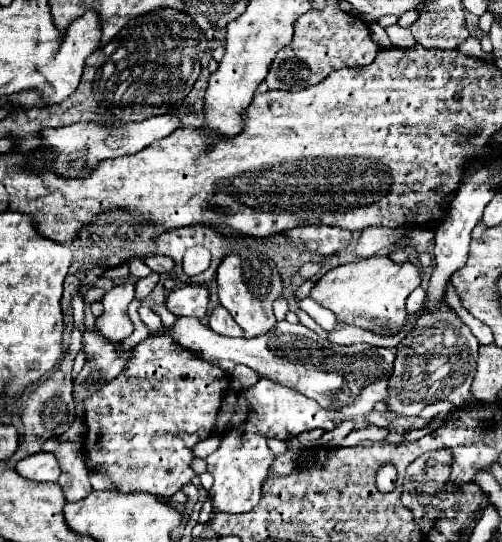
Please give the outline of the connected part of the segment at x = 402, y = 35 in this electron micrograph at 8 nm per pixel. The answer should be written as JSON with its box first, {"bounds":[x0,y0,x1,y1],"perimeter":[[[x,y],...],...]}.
{"bounds":[386,24,415,48],"perimeter":[[[398,24],[386,28],[386,32],[393,47],[410,48],[415,45],[415,40],[408,29],[400,27]]]}

